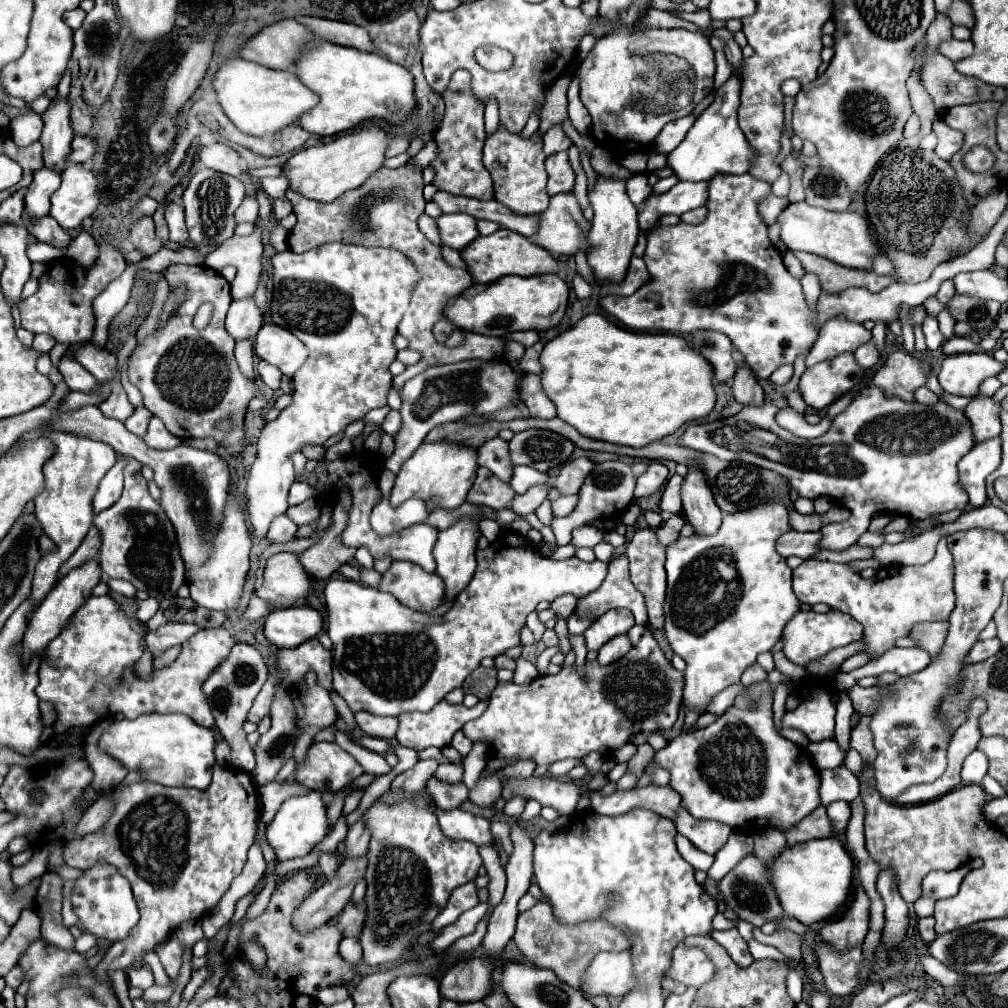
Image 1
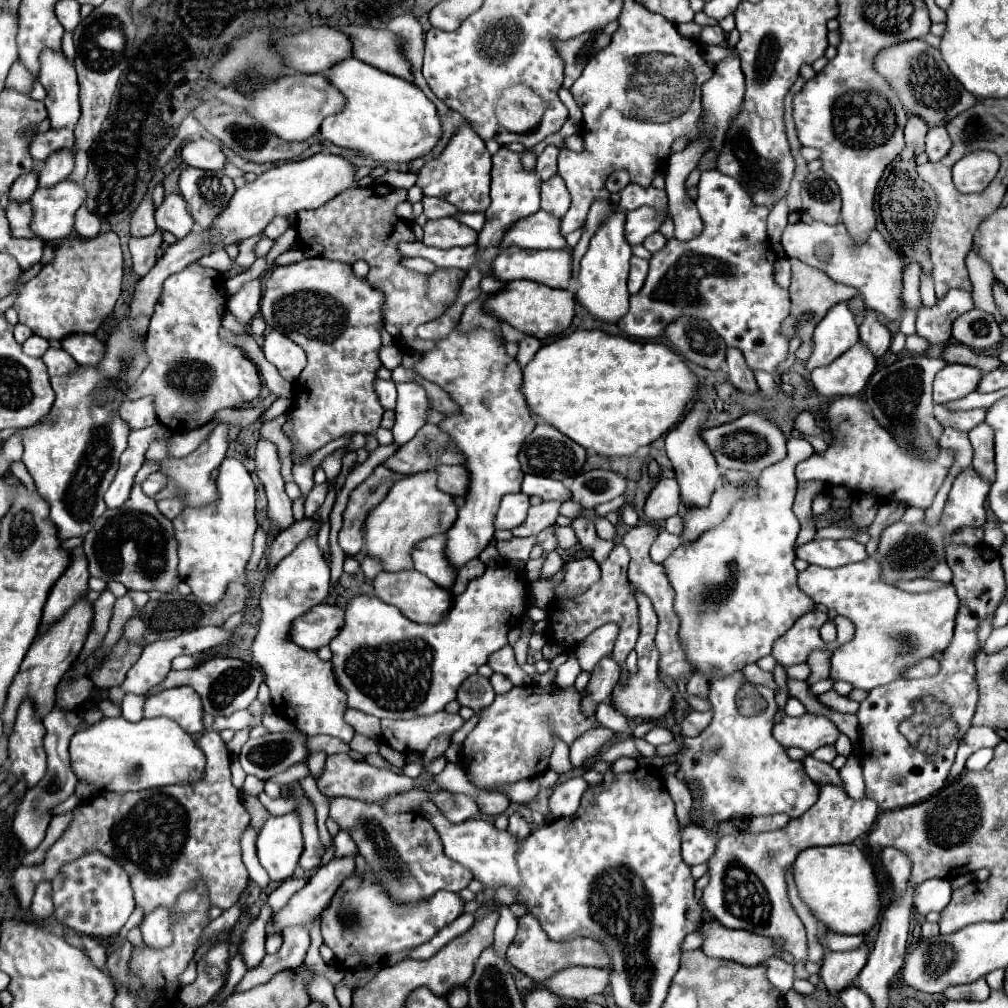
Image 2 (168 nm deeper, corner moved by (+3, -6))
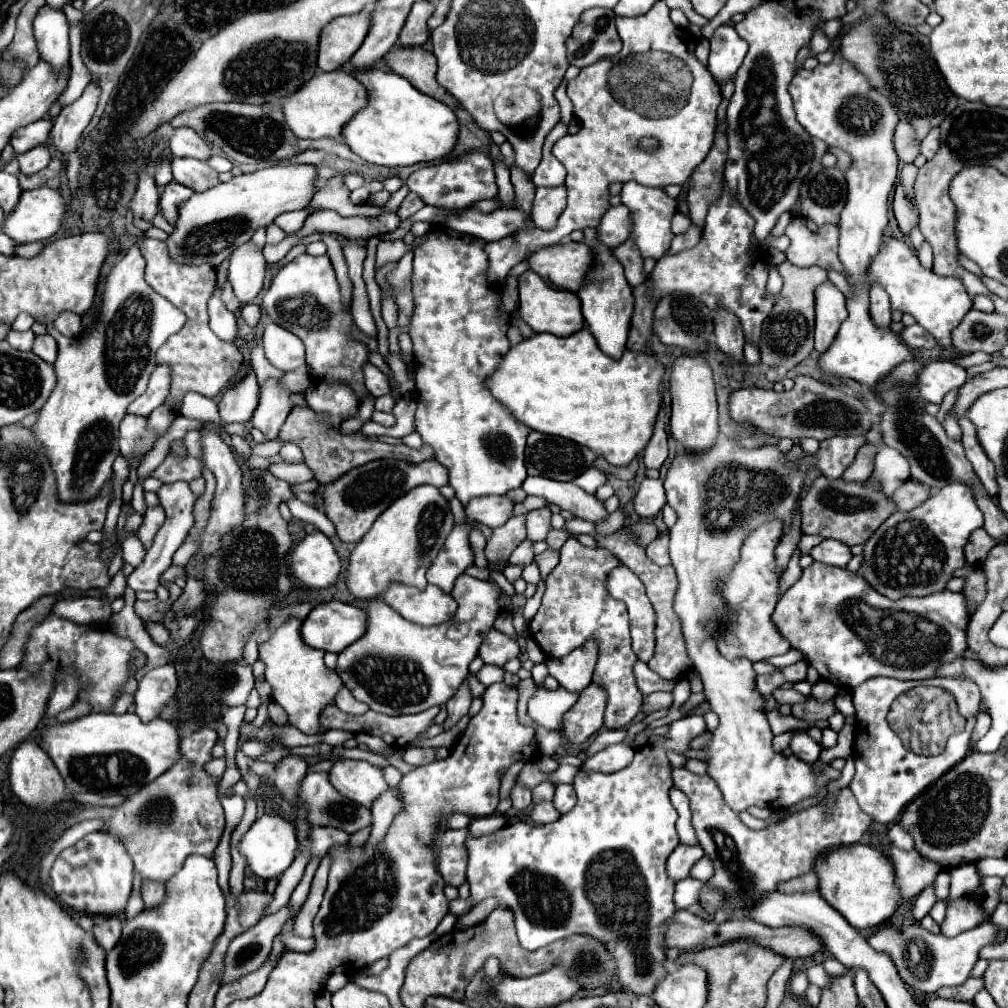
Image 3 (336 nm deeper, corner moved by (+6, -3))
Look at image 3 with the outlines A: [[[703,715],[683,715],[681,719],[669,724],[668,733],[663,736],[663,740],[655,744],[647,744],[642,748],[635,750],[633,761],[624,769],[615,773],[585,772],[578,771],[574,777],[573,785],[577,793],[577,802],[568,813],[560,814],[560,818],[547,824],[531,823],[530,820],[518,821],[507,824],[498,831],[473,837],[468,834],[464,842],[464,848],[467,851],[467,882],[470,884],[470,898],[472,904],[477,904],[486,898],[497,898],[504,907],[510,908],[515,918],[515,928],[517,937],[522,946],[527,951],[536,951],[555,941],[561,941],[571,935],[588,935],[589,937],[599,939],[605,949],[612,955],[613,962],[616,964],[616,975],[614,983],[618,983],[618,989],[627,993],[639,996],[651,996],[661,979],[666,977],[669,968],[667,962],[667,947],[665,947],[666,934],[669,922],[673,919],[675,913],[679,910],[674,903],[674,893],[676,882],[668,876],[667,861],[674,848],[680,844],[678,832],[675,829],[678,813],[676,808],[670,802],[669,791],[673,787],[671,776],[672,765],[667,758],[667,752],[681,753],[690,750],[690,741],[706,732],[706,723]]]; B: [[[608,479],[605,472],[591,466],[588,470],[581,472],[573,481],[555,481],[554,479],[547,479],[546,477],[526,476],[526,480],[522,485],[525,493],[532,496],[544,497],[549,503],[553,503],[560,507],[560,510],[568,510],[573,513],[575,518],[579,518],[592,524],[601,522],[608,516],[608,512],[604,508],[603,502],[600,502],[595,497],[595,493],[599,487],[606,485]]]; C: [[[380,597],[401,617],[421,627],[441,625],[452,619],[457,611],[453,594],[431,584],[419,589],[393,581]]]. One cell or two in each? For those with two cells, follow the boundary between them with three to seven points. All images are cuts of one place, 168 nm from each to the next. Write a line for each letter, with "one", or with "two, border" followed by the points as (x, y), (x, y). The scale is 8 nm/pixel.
A: one
B: two, border (572, 482), (583, 490), (594, 495)
C: one

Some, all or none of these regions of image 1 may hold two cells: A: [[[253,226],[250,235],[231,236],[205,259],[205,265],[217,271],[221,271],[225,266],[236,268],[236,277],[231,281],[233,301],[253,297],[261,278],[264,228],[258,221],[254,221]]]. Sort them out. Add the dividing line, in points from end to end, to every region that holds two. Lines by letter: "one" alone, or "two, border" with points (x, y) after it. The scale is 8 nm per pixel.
A: one

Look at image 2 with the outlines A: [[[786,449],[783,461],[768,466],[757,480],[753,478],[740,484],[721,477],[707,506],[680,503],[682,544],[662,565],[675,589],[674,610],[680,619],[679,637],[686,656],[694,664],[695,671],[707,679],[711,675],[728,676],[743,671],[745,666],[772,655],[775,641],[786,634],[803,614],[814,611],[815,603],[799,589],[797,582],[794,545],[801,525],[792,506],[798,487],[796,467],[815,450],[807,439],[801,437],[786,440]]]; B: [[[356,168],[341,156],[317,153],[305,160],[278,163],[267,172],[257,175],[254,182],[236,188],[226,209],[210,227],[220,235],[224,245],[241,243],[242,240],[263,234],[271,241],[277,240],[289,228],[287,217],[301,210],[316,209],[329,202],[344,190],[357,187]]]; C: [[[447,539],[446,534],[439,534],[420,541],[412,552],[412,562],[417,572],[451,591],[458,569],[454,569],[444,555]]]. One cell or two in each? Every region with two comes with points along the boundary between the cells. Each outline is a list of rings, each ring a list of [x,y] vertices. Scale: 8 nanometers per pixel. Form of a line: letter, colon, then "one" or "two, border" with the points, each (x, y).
A: two, border (757, 480), (754, 496), (742, 497), (718, 525), (693, 541), (682, 543)
B: two, border (286, 218), (283, 216), (274, 217), (264, 228), (263, 232)
C: one

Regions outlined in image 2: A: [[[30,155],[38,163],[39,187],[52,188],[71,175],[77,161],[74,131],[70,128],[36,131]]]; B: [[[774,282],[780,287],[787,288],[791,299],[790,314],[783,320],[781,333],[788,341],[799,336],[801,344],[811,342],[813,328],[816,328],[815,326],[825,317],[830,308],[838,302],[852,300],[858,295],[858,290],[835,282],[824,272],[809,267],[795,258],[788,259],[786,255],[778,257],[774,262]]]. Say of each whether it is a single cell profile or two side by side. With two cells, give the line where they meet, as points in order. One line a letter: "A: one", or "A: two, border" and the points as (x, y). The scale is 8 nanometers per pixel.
A: two, border (74, 150), (71, 148), (59, 148), (39, 164)
B: two, border (789, 259), (790, 278), (787, 288)

